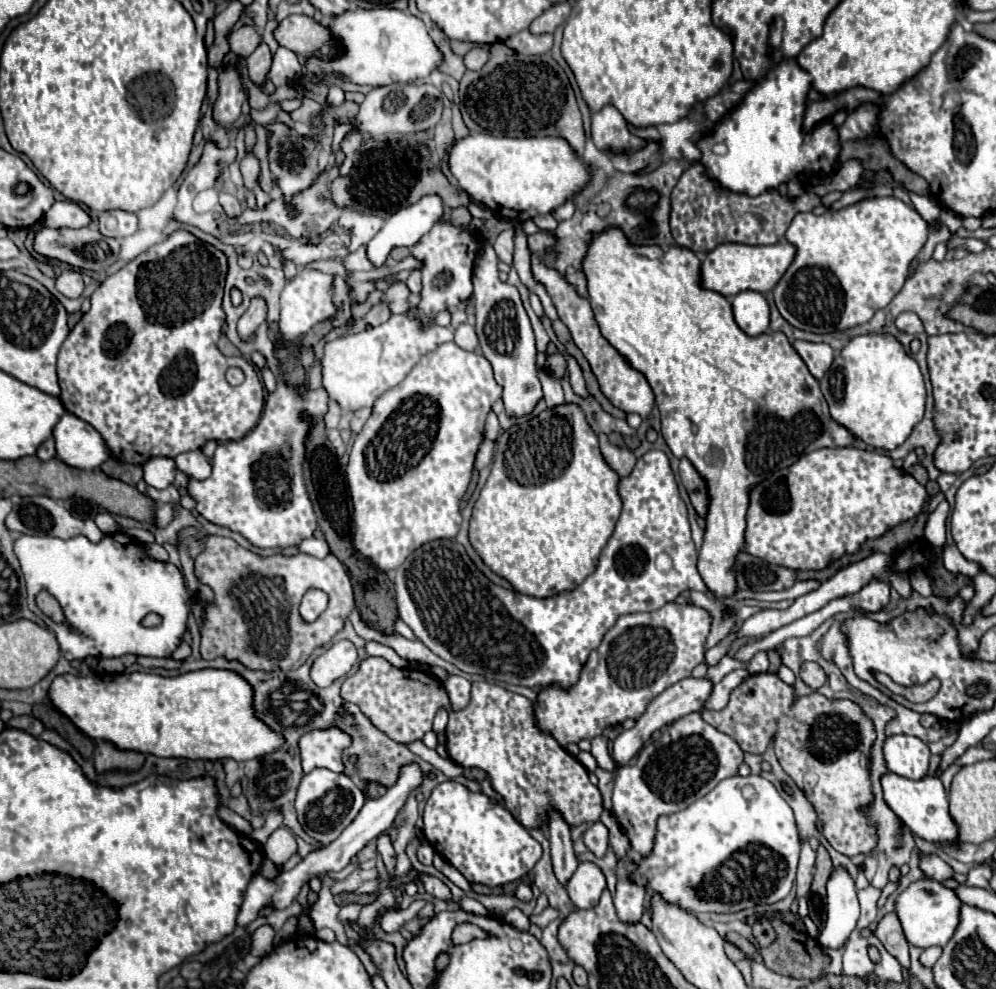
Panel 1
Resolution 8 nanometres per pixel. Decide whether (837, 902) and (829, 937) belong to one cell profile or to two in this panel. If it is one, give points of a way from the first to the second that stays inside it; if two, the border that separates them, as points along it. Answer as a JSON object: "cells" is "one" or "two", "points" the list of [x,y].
{"cells":"one","points":[[837,920]]}

